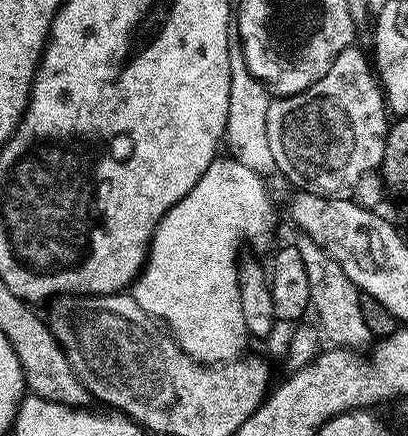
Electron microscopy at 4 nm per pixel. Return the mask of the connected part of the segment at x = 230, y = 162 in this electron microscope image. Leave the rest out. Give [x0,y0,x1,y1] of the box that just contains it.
[132,158,274,366]

